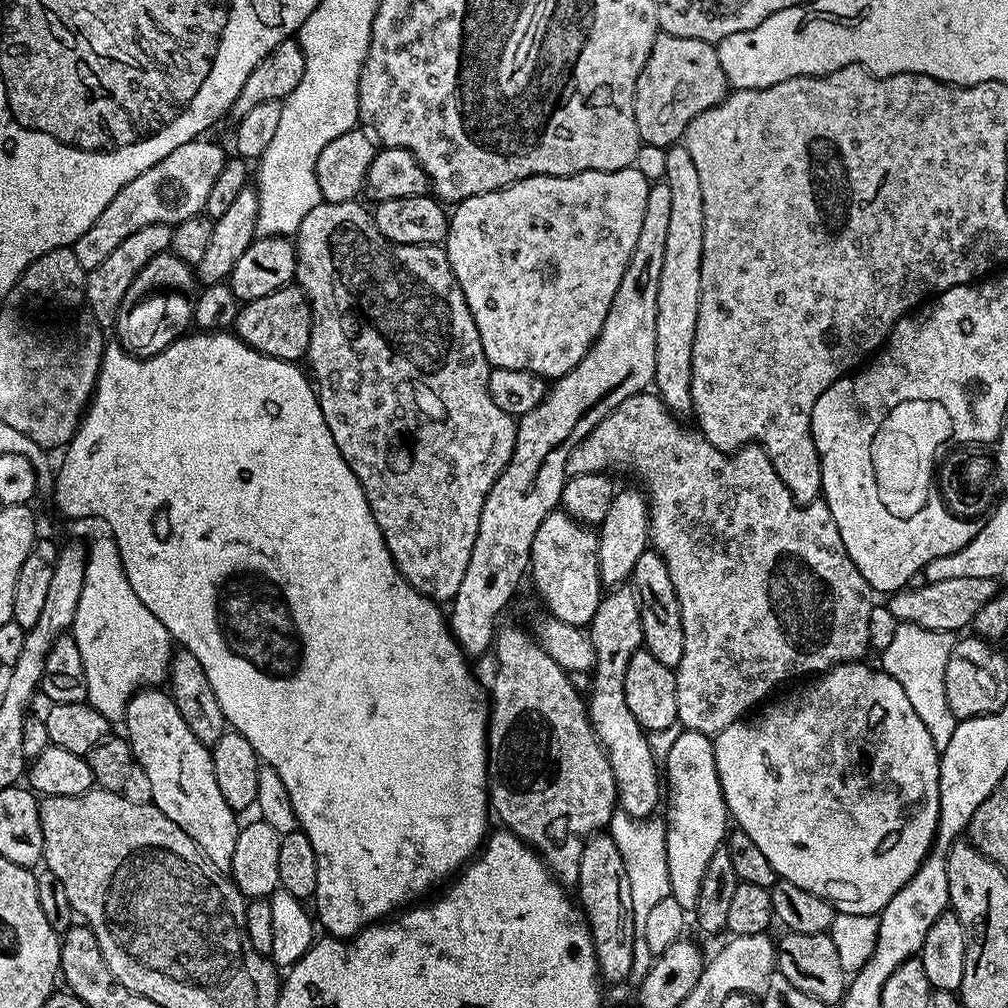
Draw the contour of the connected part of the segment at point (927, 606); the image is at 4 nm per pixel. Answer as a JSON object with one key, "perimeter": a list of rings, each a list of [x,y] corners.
{"perimeter":[[[953,578],[942,582],[921,583],[921,588],[905,587],[903,590],[891,593],[887,597],[886,606],[890,614],[902,624],[922,626],[926,630],[959,633],[959,628],[967,629],[972,623],[974,614],[990,602],[998,591],[995,579],[986,578]]]}

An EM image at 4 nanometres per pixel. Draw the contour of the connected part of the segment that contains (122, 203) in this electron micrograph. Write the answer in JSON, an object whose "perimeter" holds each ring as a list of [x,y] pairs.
{"perimeter":[[[197,138],[186,142],[186,146],[178,146],[162,162],[154,162],[150,170],[142,170],[134,182],[126,182],[114,198],[110,198],[110,206],[94,218],[90,230],[76,239],[71,245],[74,258],[86,270],[98,266],[98,262],[106,259],[106,254],[118,250],[134,230],[142,230],[142,226],[154,226],[155,224],[171,224],[175,226],[186,218],[194,218],[204,212],[206,197],[214,187],[218,174],[222,174],[222,166],[226,159],[224,148],[215,144],[209,138]]]}

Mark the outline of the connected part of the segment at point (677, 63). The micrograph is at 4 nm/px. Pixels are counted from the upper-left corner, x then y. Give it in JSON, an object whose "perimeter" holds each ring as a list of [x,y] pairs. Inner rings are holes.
{"perimeter":[[[660,32],[650,50],[650,58],[646,58],[646,66],[642,66],[642,74],[638,74],[634,90],[634,118],[638,122],[640,143],[662,149],[671,148],[683,137],[688,124],[695,116],[719,104],[729,91],[730,85],[726,74],[722,72],[722,62],[718,62],[716,44],[708,44],[698,38],[678,38],[669,32]]]}

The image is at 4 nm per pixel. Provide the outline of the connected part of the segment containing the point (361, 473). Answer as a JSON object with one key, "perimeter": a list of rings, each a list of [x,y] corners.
{"perimeter":[[[356,200],[333,204],[321,202],[314,206],[314,210],[310,210],[306,218],[302,218],[300,228],[294,233],[294,243],[295,283],[306,294],[312,311],[312,329],[306,364],[314,381],[322,418],[326,418],[326,426],[330,426],[334,446],[338,446],[342,458],[346,458],[346,466],[354,470],[354,478],[358,478],[358,482],[364,488],[366,502],[374,514],[374,522],[378,522],[378,530],[382,530],[382,538],[406,582],[414,586],[414,590],[434,601],[451,602],[454,594],[458,594],[462,577],[466,575],[466,566],[474,550],[474,540],[480,533],[482,506],[494,482],[502,474],[502,470],[506,470],[514,454],[517,421],[510,414],[506,414],[506,410],[501,410],[494,403],[494,398],[490,398],[488,379],[492,368],[486,358],[486,350],[482,350],[482,338],[470,314],[470,306],[466,306],[466,298],[450,270],[448,254],[439,244],[390,242],[378,230],[373,213],[369,209],[367,212]]]}

